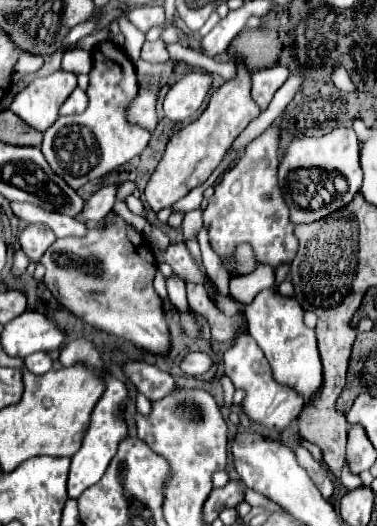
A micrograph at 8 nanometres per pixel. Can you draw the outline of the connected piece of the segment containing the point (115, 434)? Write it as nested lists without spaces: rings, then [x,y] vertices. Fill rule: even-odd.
[[[104,373],[102,379],[104,379],[104,393],[98,399],[96,407],[92,409],[92,419],[90,419],[90,425],[84,435],[80,451],[70,459],[70,471],[68,471],[68,497],[70,499],[76,499],[84,489],[92,487],[94,483],[98,483],[102,479],[110,459],[116,455],[118,443],[128,433],[124,419],[118,417],[118,413],[122,409],[120,405],[126,401],[126,395],[128,395],[126,385],[122,381],[118,381],[112,373]]]

